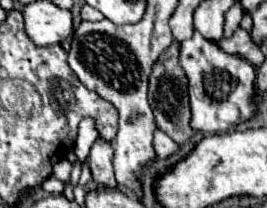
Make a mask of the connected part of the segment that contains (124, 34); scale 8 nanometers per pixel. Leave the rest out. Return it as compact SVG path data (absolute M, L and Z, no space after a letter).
M144 16L138 24L118 26L110 20L102 22L80 22L72 36L72 48L68 52L68 64L80 82L112 102L120 114L118 136L114 144L114 172L120 188L138 192L138 170L142 164L148 164L154 158L152 150L152 132L156 130L152 108L146 100L148 76L152 72L150 60L150 42L152 42L154 18Z

